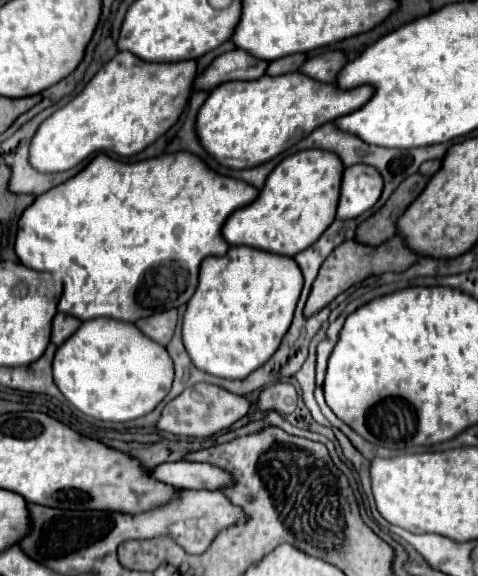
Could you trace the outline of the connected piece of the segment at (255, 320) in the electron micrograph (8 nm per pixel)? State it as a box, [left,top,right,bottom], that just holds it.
[182,246,304,380]

